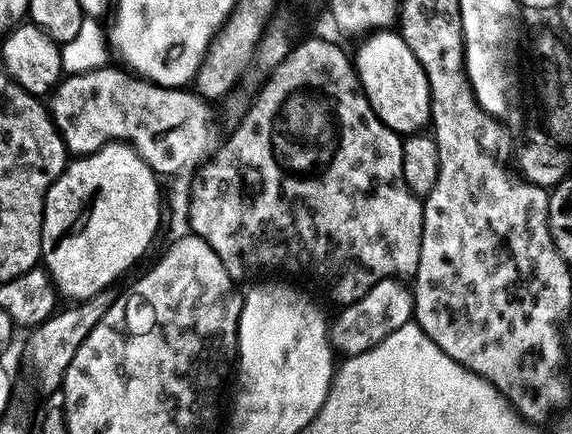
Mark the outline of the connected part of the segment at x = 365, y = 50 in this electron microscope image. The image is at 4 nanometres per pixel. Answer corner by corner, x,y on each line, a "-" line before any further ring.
392,29
365,34
359,43
356,55
354,51
356,75
360,78
360,89
376,116
401,137
427,128
432,118
428,78
410,45
406,45
404,38

